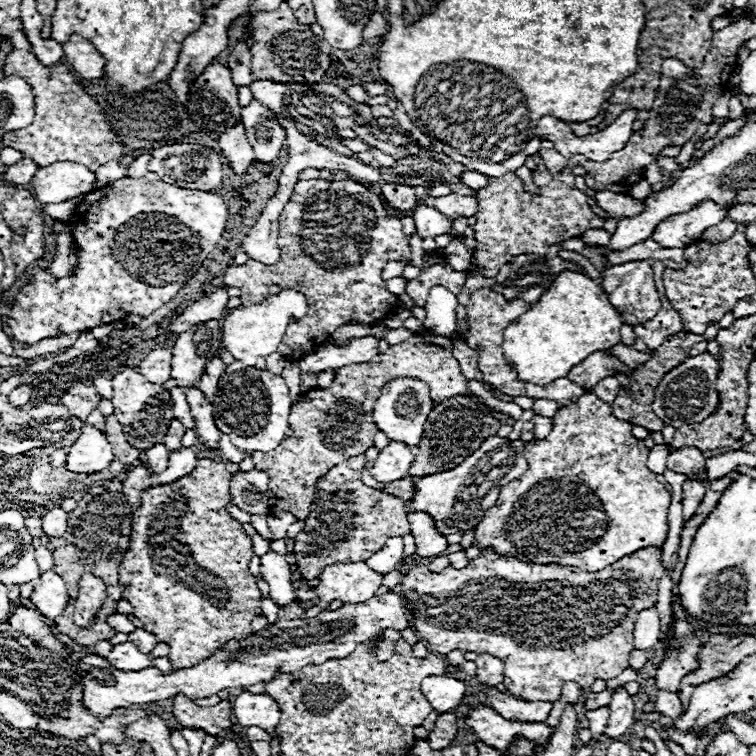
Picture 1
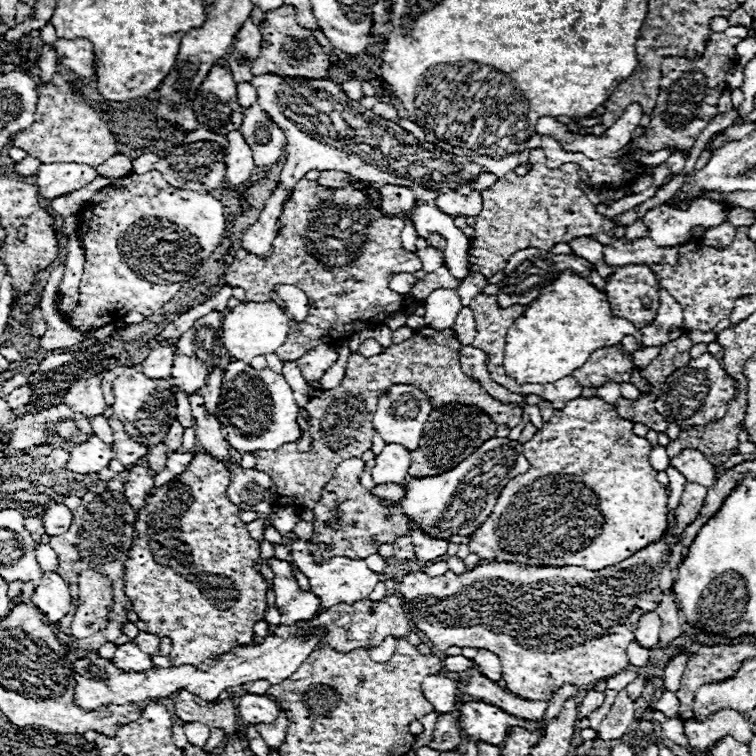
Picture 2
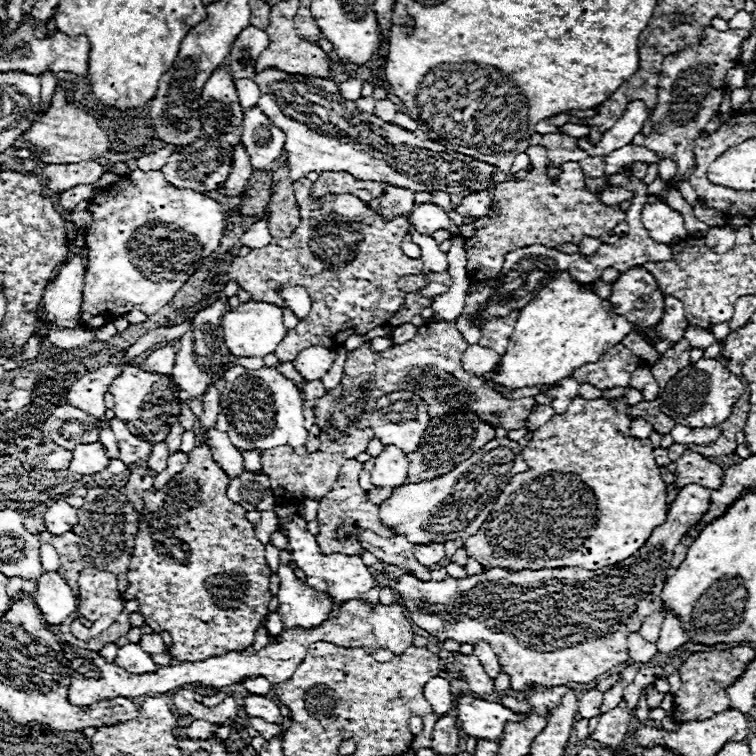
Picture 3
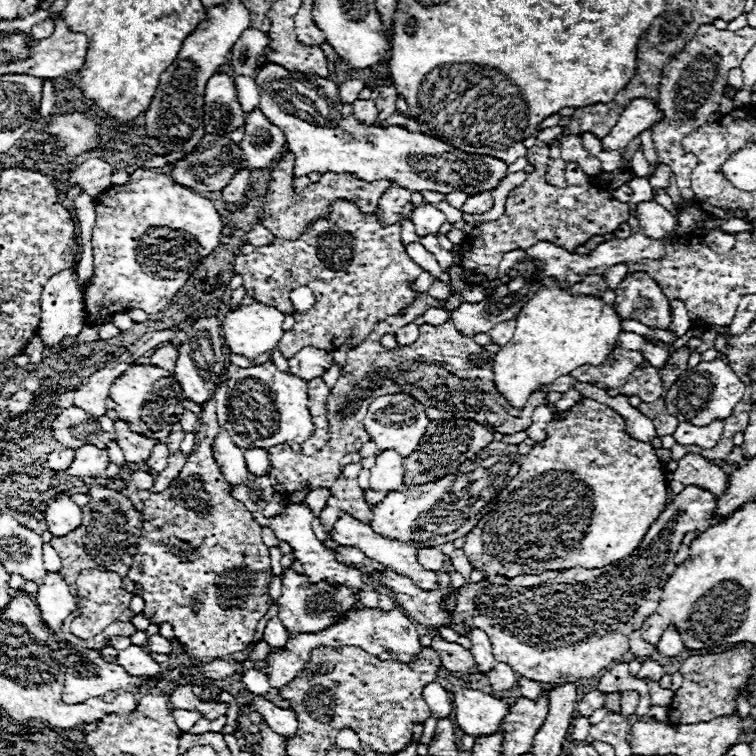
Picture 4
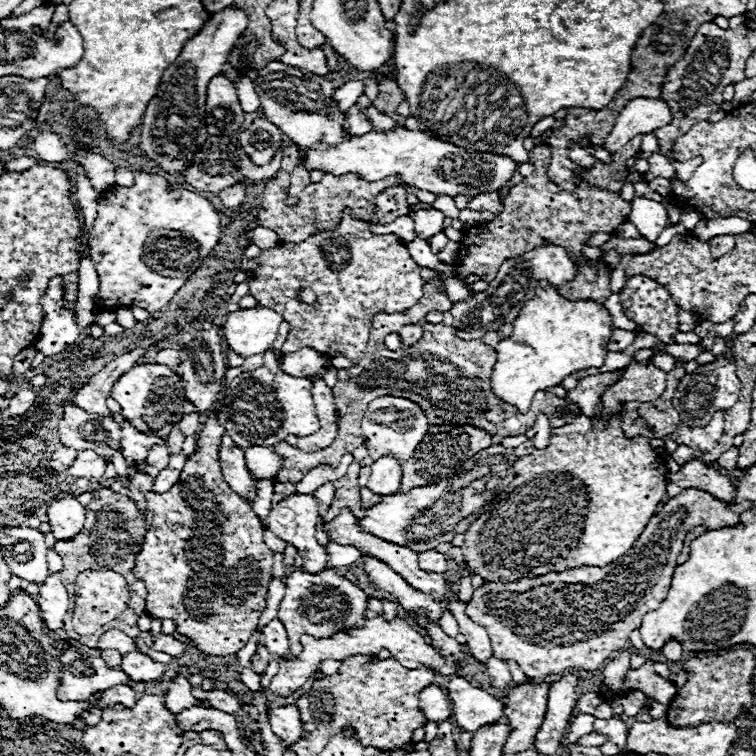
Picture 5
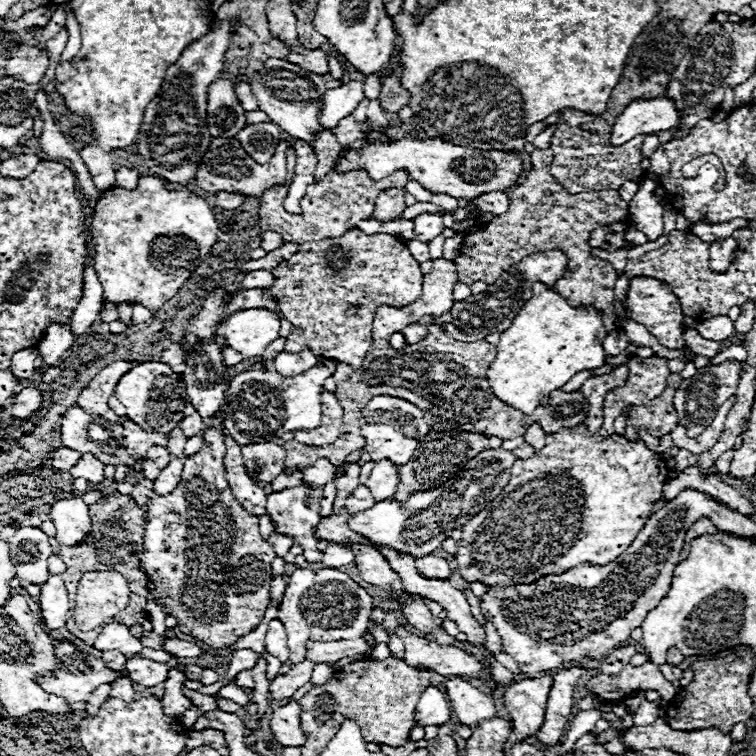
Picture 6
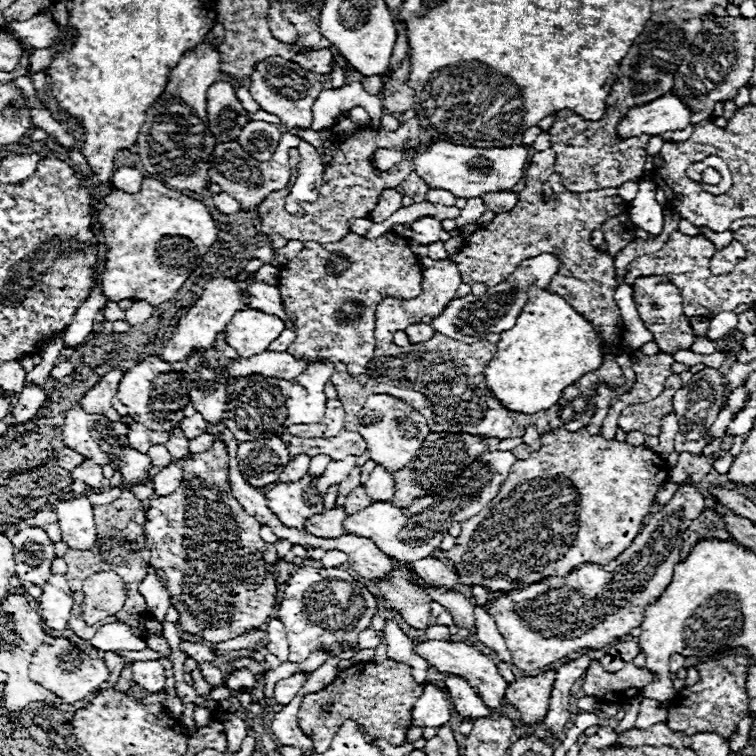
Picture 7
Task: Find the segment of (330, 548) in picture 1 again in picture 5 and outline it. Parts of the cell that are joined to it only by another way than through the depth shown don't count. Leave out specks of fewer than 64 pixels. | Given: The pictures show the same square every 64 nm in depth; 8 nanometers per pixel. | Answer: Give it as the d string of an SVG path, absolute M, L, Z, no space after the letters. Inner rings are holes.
M352 462L348 466L346 476L334 480L334 500L330 504L330 510L322 516L322 522L330 522L332 518L336 518L340 514L342 508L348 508L352 514L356 514L356 518L364 518L366 516L366 508L362 508L360 504L360 486L358 486L358 472L360 472L360 464Z

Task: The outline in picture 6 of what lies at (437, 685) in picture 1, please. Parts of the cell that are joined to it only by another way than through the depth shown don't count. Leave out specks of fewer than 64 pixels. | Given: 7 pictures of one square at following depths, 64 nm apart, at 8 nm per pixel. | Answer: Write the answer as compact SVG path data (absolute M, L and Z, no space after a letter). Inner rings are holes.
M428 686L416 706L416 720L418 726L428 726L428 724L444 724L450 720L450 704L448 698L442 690Z

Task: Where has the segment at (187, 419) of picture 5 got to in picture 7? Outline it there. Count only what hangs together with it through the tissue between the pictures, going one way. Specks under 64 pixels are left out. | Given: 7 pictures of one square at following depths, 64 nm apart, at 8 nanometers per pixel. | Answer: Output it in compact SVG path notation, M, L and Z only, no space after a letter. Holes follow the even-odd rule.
M196 412L194 416L184 418L184 420L180 422L180 428L184 430L184 434L186 434L188 438L196 438L196 436L208 432L208 422L204 422L204 418Z

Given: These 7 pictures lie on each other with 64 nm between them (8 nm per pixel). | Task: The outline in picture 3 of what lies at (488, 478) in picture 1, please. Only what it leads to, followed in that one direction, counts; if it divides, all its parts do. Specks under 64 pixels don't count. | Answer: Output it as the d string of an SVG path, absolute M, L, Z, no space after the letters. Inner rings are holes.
M494 438L492 442L484 444L472 458L460 462L450 474L444 474L442 478L432 478L424 482L412 482L396 488L396 494L392 494L390 500L380 504L380 520L386 526L392 526L398 530L398 534L404 534L412 544L424 544L424 542L448 542L456 538L468 538L480 530L480 526L486 522L488 514L492 512L498 494L510 482L512 476L524 472L528 464L522 458L522 448L518 442L508 438ZM448 526L454 526L456 530L448 530Z

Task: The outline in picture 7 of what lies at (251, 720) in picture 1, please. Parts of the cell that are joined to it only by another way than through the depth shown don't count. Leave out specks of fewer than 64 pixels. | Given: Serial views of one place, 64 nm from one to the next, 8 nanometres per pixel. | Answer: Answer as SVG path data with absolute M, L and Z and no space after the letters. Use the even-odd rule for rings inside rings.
M298 694L290 704L286 704L272 718L272 732L276 740L284 746L296 746L304 750L304 754L312 752L312 740L298 728L298 712L300 712L302 696Z

